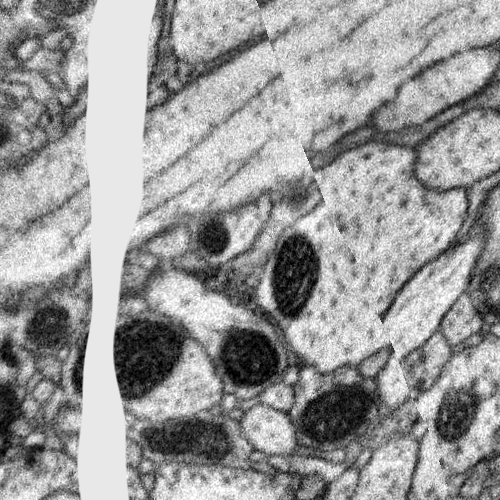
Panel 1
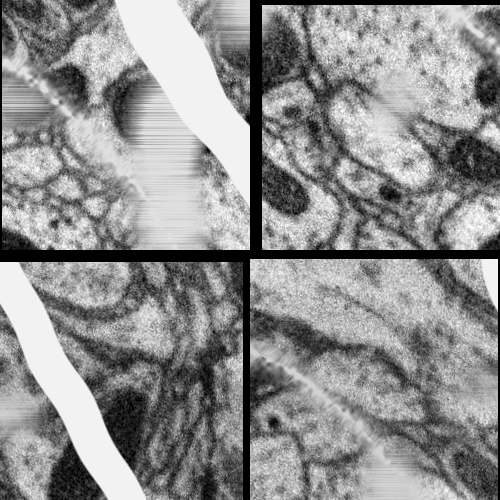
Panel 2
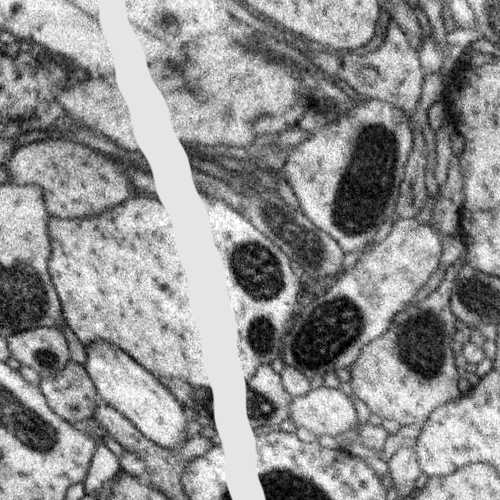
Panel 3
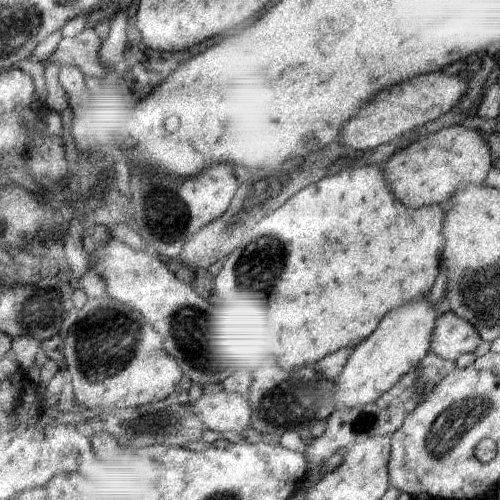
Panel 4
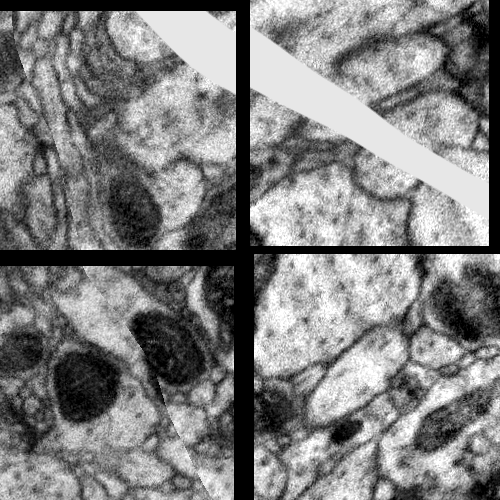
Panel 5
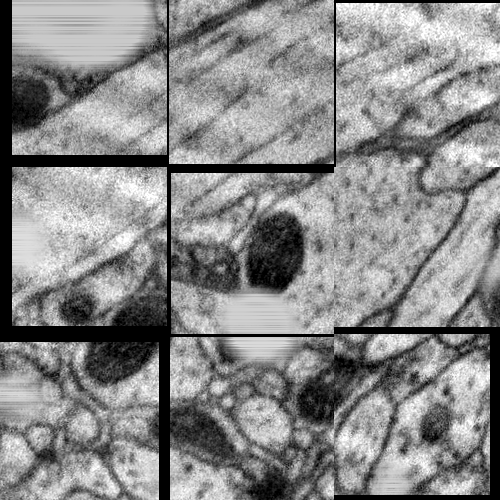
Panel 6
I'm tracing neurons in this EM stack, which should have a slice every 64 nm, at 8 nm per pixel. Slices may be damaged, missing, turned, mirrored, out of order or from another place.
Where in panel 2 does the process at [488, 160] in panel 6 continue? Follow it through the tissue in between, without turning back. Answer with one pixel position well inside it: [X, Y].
[328, 428]

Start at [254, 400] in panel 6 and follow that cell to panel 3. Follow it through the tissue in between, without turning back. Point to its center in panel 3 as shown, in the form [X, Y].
[327, 411]

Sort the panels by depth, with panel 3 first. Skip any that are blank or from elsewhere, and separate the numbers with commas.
3, 2, 5, 4, 1, 6

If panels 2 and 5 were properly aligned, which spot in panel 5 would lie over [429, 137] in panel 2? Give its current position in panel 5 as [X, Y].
[299, 390]

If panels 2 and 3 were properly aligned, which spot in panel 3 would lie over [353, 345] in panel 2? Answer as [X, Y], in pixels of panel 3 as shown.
[98, 74]

